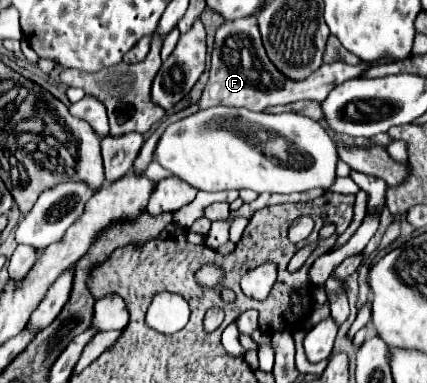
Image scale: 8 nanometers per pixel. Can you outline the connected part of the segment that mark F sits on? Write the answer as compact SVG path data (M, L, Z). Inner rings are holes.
M241 18L241 20L229 20L225 22L215 36L215 48L213 48L213 60L211 60L211 76L203 90L203 96L199 100L199 108L211 108L217 104L223 106L239 106L249 108L255 112L261 112L275 104L291 104L297 100L325 100L325 96L335 88L337 84L345 80L359 78L365 70L369 70L371 64L357 64L349 66L345 62L333 62L323 64L317 72L313 72L307 80L293 82L285 78L267 58L265 48L261 44L257 18Z

